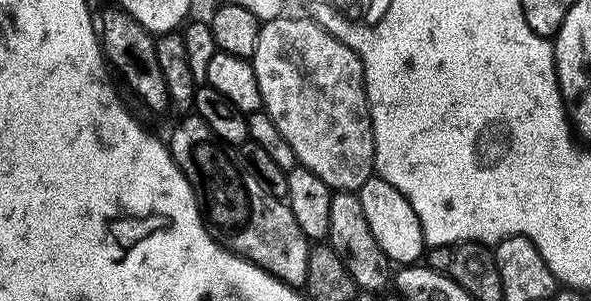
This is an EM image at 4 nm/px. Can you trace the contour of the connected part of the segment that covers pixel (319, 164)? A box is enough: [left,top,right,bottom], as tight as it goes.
[251,17,375,192]

